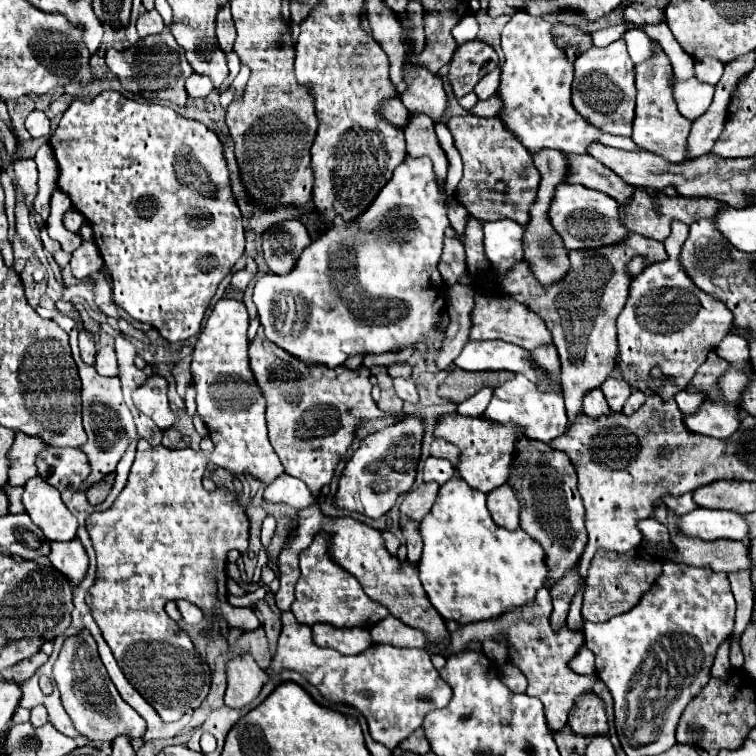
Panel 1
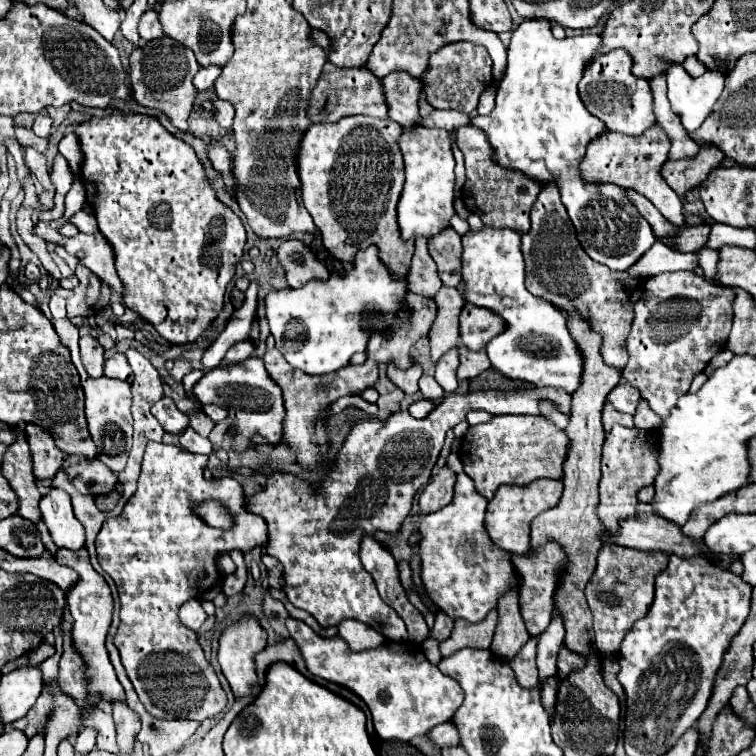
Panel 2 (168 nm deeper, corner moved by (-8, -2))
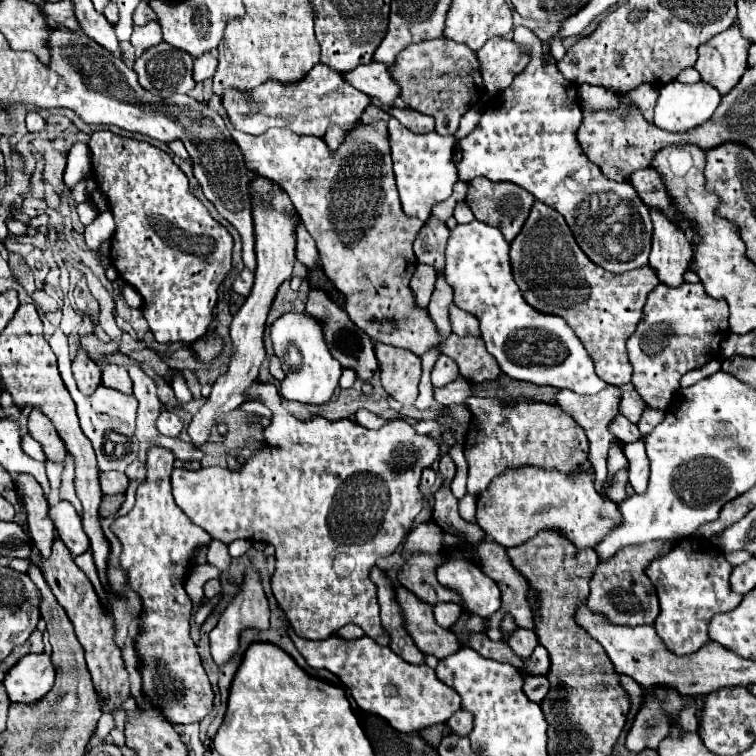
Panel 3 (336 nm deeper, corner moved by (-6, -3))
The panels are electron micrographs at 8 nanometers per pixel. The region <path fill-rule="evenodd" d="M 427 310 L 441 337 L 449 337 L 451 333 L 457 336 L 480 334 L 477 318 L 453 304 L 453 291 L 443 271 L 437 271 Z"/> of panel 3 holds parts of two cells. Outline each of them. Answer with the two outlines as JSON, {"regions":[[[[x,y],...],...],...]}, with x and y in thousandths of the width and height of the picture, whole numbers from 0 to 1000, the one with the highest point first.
{"regions":[[[[578,358],[574,385],[571,385],[566,414],[583,446],[594,446],[598,433],[594,419],[594,405],[599,401],[599,385],[590,373],[589,361]]],[[[602,402],[594,405],[598,440],[604,444],[634,444],[635,431],[627,417],[616,414]]]]}

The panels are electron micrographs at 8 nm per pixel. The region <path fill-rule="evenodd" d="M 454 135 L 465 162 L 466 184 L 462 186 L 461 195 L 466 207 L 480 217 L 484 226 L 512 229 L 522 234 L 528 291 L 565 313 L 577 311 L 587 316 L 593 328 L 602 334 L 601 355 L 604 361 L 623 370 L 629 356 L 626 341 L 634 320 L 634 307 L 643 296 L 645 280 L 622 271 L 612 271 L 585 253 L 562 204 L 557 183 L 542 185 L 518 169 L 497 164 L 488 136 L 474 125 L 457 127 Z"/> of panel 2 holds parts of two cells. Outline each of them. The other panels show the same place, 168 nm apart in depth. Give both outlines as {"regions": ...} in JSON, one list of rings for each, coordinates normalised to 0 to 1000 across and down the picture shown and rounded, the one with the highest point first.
{"regions":[[[[616,164],[601,171],[601,179],[615,214],[616,243],[611,246],[610,258],[616,274],[635,287],[640,299],[697,308],[702,300],[704,271],[712,262],[717,243],[685,224],[657,217],[652,208],[651,190],[647,190],[646,180],[638,171]]],[[[734,241],[716,246],[704,271],[701,304],[689,313],[689,328],[696,348],[694,377],[698,385],[747,414],[763,411],[776,418],[784,434],[796,442],[795,470],[799,478],[824,489],[832,471],[828,451],[839,423],[839,406],[851,392],[853,370],[823,358],[810,358],[774,335]]]]}

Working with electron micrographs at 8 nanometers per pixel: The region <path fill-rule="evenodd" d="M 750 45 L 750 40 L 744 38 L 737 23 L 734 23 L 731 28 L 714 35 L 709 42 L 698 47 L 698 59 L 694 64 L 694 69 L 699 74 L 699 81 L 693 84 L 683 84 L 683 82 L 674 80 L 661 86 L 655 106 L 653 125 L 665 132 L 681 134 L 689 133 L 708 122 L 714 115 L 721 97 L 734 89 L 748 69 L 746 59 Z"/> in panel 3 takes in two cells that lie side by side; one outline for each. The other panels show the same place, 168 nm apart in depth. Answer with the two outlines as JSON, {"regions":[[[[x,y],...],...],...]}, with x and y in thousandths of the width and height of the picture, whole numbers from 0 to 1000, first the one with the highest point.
{"regions":[[[[975,30],[944,46],[923,62],[918,91],[925,98],[925,107],[943,114],[952,128],[964,124],[991,89],[987,78],[992,60]]],[[[892,106],[872,116],[872,130],[866,143],[864,165],[890,177],[911,176],[921,168],[937,161],[950,138],[954,134],[952,123],[934,111],[934,108],[919,108],[917,111],[903,111]]]]}

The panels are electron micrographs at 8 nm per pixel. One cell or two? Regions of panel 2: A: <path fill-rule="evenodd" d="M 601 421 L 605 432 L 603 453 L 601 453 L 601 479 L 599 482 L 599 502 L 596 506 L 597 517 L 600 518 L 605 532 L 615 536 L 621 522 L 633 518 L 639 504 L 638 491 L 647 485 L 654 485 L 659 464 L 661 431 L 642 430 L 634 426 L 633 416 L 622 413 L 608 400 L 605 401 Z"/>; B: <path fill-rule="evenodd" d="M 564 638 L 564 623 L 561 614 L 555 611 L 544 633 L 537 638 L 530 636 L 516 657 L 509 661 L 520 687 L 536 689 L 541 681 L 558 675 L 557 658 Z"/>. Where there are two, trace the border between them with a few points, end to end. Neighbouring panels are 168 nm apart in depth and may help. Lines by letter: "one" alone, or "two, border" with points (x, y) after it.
A: two, border (633, 426), (629, 427), (617, 423), (606, 434)
B: two, border (537, 638), (535, 663), (540, 681)

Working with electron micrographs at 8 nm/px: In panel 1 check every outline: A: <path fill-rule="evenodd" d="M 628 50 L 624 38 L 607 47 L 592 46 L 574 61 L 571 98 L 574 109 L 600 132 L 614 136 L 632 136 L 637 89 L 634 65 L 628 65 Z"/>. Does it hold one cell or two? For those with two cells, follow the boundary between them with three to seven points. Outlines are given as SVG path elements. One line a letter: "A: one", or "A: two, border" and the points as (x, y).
A: one

